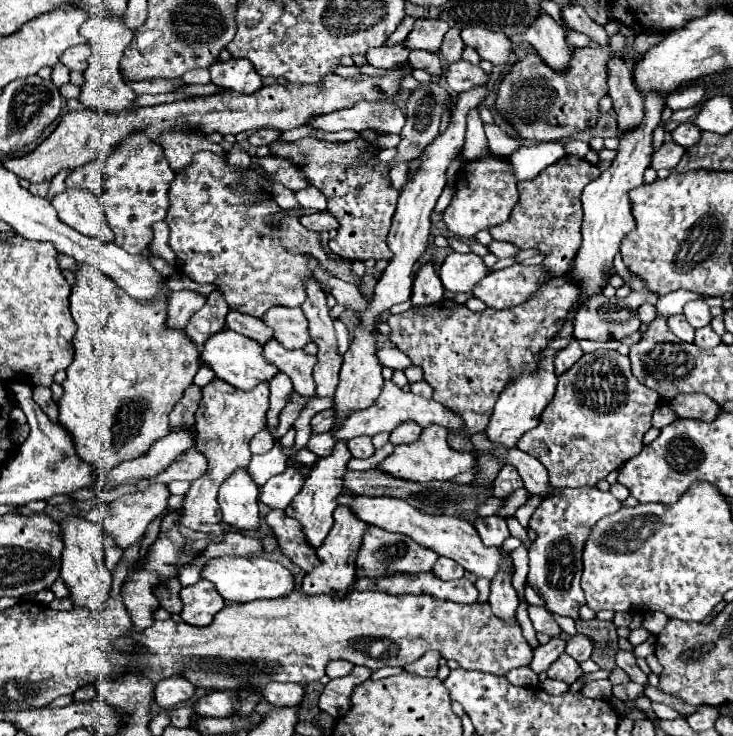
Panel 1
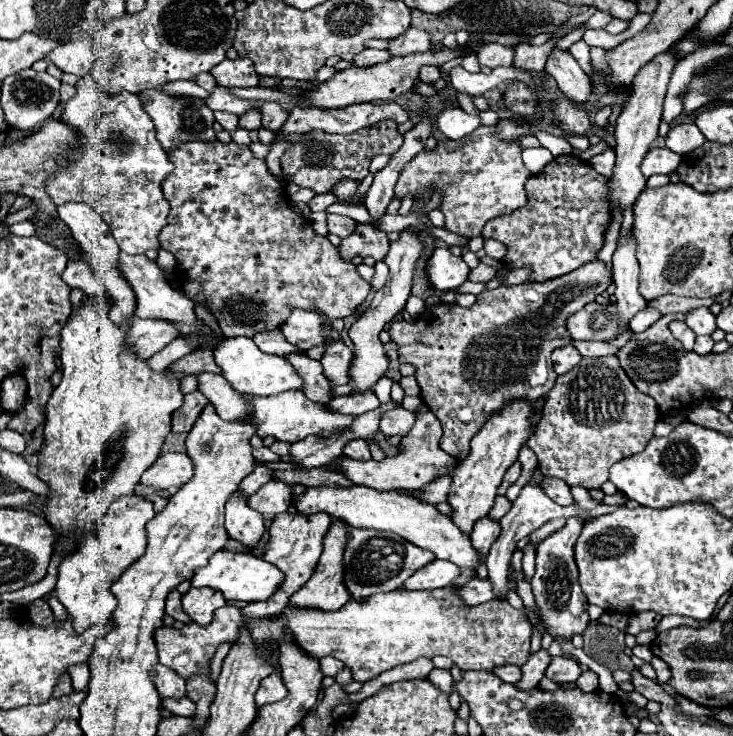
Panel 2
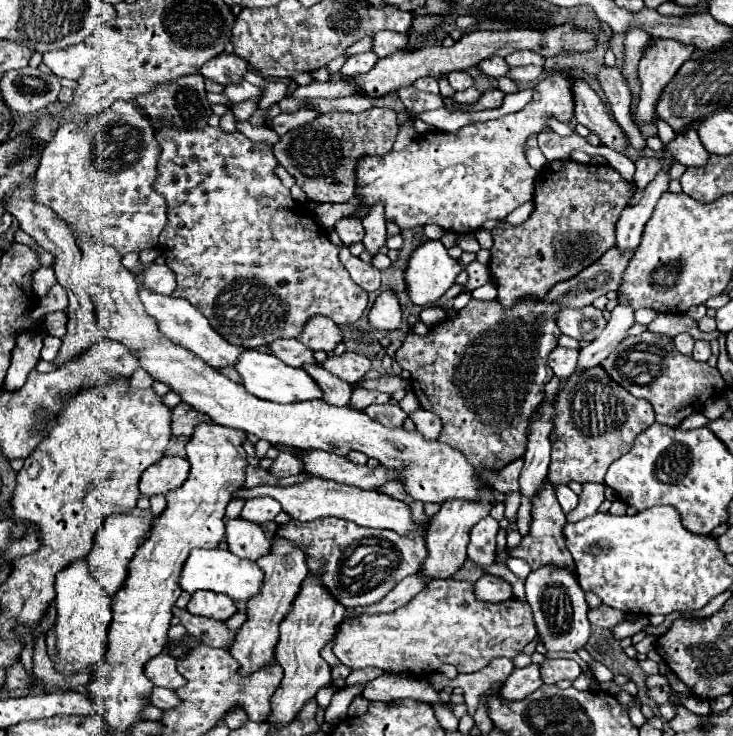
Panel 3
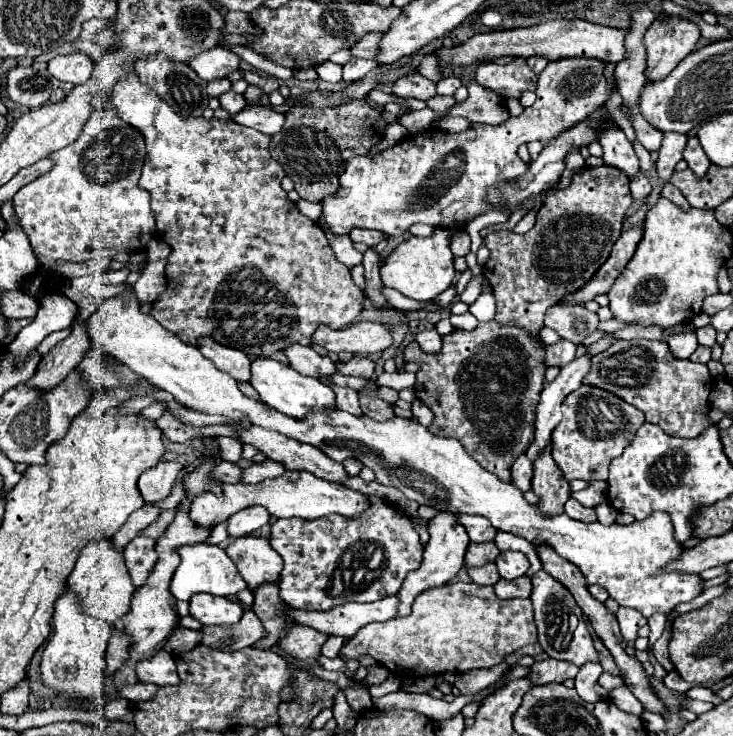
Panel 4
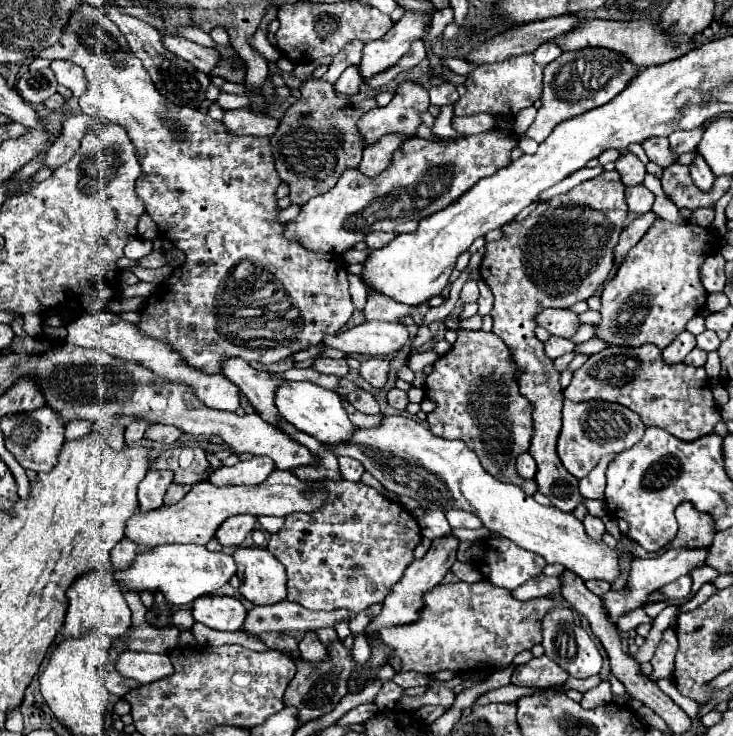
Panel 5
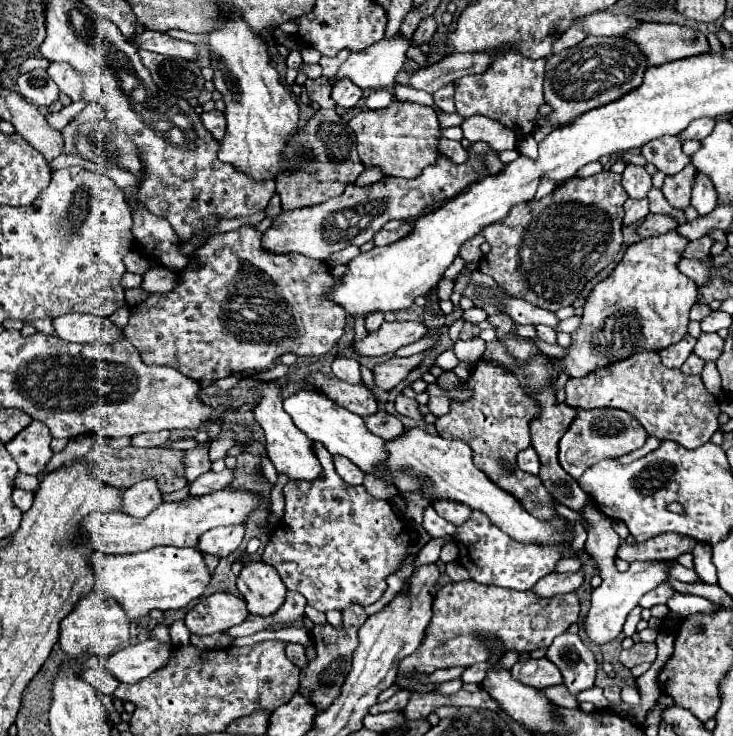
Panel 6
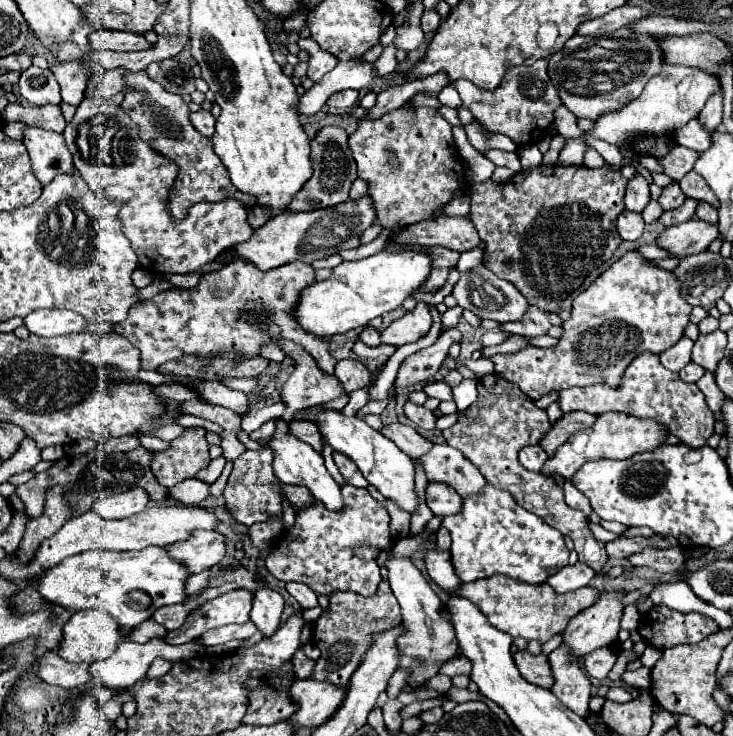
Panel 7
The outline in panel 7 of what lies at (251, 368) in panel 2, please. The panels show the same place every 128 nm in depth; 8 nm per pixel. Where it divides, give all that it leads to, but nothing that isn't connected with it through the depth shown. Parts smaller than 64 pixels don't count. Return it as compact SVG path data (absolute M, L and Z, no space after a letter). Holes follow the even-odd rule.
M282 402L272 404L272 406L264 406L264 408L254 408L242 418L242 430L250 434L250 432L258 430L270 418L280 418L284 412L286 412L286 404L282 404ZM302 408L294 412L294 420L316 422L322 438L332 446L332 450L348 456L360 468L364 478L382 492L382 496L392 498L400 508L408 512L416 508L412 460L392 440L382 436L378 430L370 428L358 416L344 416L340 410L320 410L318 414L312 414L308 408Z

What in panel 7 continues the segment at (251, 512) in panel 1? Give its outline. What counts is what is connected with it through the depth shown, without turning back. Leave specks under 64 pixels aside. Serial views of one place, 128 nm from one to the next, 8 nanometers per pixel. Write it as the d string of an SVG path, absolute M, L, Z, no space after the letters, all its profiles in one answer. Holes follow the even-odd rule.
M260 586L258 590L254 590L250 620L258 626L258 630L264 636L272 636L276 632L282 610L284 610L284 598L280 596L280 592L268 586Z

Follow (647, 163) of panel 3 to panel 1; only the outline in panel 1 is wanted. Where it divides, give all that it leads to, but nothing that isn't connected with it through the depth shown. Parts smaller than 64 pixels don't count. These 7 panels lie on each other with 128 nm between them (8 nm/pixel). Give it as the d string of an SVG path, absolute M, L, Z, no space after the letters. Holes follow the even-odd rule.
M664 142L662 148L652 156L652 168L654 170L660 170L660 168L666 168L666 170L674 170L676 164L680 162L684 154L684 148L680 148L676 142Z

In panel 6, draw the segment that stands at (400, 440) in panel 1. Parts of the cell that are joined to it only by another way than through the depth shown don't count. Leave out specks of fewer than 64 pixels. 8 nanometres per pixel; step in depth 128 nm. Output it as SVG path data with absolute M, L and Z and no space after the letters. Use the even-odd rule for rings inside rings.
M310 374L306 376L308 382L312 382L318 390L322 390L326 396L330 396L338 406L358 414L368 416L378 412L378 404L372 396L372 392L364 384L348 384L338 378L328 378L324 374Z

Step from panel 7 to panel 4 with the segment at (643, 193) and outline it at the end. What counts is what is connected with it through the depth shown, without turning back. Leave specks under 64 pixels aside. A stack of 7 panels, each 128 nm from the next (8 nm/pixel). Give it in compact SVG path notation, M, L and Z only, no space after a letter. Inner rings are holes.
M612 126L612 128L604 128L604 132L600 132L600 146L604 148L604 162L608 166L620 168L624 174L634 176L640 166L638 166L638 158L634 154L634 148L630 144L630 140L626 138L626 134L622 132L620 126Z

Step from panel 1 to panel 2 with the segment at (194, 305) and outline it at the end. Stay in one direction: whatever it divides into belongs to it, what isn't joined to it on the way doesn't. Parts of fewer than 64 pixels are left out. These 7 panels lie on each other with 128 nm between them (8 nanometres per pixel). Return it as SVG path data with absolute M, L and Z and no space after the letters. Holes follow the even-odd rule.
M136 318L130 332L128 344L144 358L154 356L166 344L170 344L178 336L176 326L168 324L168 320L142 320Z

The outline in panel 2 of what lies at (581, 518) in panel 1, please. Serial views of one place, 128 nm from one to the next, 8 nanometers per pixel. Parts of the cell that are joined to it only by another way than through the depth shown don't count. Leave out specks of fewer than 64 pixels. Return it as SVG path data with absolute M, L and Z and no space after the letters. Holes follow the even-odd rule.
M572 486L570 490L572 490L574 504L576 504L578 508L584 508L584 510L594 510L596 506L600 506L600 504L602 504L602 502L598 502L598 500L594 500L594 498L590 496L590 492L588 492L588 490L584 490L582 486ZM568 518L566 524L550 534L536 546L536 574L532 578L532 592L544 622L554 630L556 636L572 638L574 634L582 634L586 624L590 622L586 606L588 600L580 590L578 582L578 566L574 558L574 544L582 532L584 520Z

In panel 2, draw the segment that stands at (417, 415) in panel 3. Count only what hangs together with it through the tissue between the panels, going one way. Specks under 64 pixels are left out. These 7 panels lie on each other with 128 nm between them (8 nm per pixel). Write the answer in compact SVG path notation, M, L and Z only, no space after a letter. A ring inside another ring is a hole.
M424 412L416 416L416 424L410 430L408 436L400 442L400 452L396 456L386 456L384 460L368 460L368 462L356 462L352 458L346 458L338 464L338 470L344 472L354 484L376 488L376 490L418 490L426 484L434 482L440 474L440 468L454 468L458 460L450 454L446 454L438 442L442 438L442 426L440 420L432 412Z

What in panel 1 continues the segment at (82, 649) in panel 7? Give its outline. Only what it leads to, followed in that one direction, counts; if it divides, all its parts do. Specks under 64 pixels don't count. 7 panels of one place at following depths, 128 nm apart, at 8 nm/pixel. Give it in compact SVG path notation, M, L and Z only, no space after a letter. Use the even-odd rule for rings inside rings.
M148 484L108 504L102 530L114 538L120 548L132 546L148 524L168 508L170 490L166 484Z

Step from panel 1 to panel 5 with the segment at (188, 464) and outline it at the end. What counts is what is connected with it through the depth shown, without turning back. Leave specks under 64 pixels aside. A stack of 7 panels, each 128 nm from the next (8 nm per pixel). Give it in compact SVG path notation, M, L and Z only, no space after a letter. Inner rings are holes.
M150 470L144 480L138 484L138 502L140 510L156 510L162 506L162 498L168 490L168 486L174 482L172 472L168 470Z

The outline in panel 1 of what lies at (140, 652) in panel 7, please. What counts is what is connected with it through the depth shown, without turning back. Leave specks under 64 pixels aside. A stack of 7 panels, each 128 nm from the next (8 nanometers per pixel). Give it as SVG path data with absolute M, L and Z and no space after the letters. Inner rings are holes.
M170 678L170 680L160 680L154 688L154 700L164 706L176 706L180 702L188 702L196 694L196 686L192 686L188 680L182 678Z

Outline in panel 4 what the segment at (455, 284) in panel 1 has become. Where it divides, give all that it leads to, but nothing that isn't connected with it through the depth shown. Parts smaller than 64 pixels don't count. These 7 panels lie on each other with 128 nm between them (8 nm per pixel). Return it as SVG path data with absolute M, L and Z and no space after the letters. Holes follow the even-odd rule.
M436 228L430 238L416 238L410 236L402 242L382 264L380 276L382 284L402 292L412 300L432 300L442 294L454 282L454 254L450 252L450 230Z

